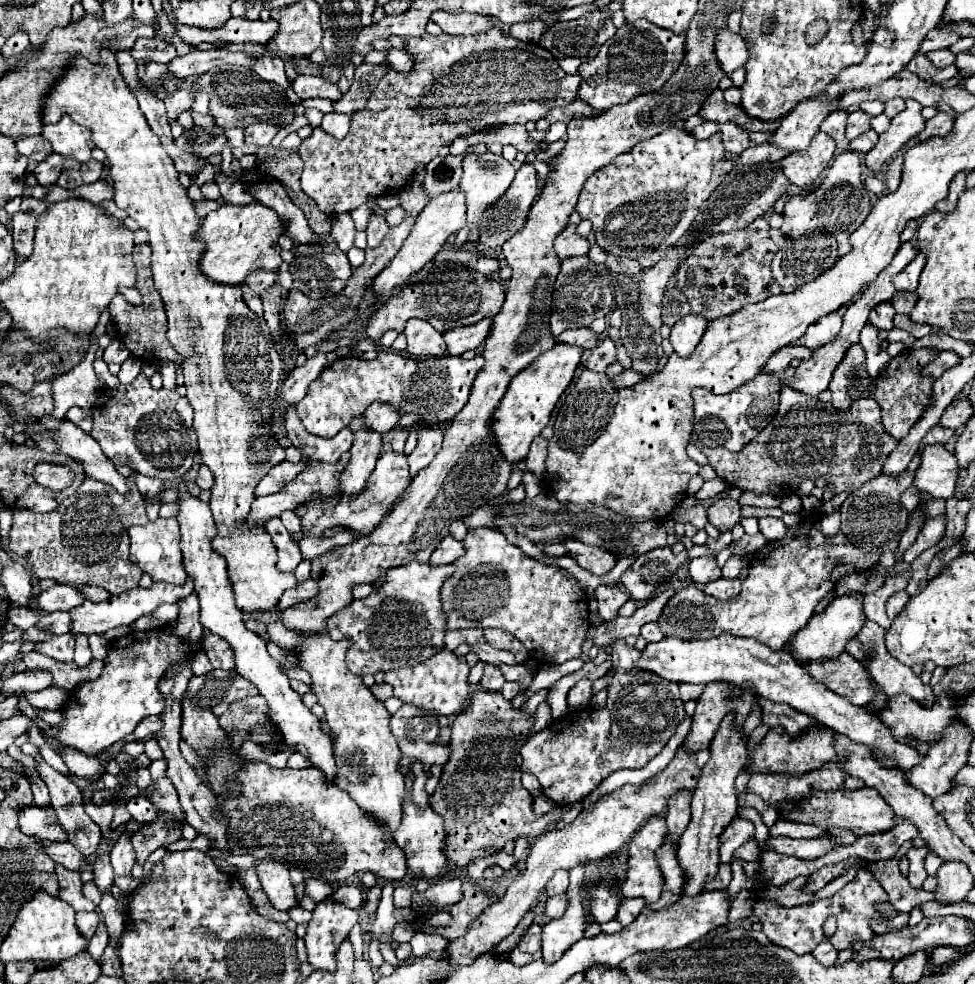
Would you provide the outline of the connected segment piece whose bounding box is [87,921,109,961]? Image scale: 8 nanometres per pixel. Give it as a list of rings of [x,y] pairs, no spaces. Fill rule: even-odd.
[[[100,921],[94,936],[91,938],[89,942],[87,951],[96,961],[100,961],[108,943],[109,935],[106,925],[103,921]]]

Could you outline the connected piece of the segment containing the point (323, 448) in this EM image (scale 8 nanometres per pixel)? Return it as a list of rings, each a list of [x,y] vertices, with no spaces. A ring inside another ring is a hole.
[[[296,406],[286,408],[284,420],[286,420],[288,440],[292,442],[292,446],[296,446],[302,452],[302,460],[308,466],[314,466],[314,464],[320,464],[320,462],[335,464],[339,461],[341,455],[349,451],[352,446],[354,434],[350,428],[344,428],[342,432],[338,432],[336,436],[332,436],[328,440],[310,434],[302,426],[302,422],[296,414]]]

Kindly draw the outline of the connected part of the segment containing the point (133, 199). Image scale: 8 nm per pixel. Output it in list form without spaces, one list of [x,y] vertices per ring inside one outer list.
[[[76,58],[72,66],[66,70],[64,78],[52,88],[50,96],[44,102],[44,124],[58,122],[64,114],[72,116],[74,122],[90,128],[94,144],[106,152],[108,168],[114,184],[114,202],[118,208],[126,208],[130,218],[134,218],[140,228],[150,234],[152,246],[152,274],[156,290],[160,292],[166,314],[168,314],[168,340],[174,350],[184,358],[182,370],[188,388],[188,400],[194,408],[194,432],[200,444],[200,458],[202,464],[210,468],[214,476],[214,486],[210,488],[210,510],[214,516],[214,524],[218,528],[218,536],[214,538],[214,552],[220,552],[226,560],[228,578],[234,586],[236,604],[242,612],[280,612],[280,598],[286,590],[296,588],[298,580],[294,572],[280,572],[276,568],[278,556],[276,546],[266,532],[266,528],[242,528],[242,520],[250,514],[250,506],[254,502],[254,488],[266,472],[274,464],[284,462],[284,448],[276,440],[276,432],[272,430],[270,422],[274,414],[280,410],[280,382],[262,382],[260,376],[266,374],[280,374],[284,376],[284,362],[276,352],[274,338],[268,332],[264,318],[256,316],[242,300],[240,286],[230,284],[214,284],[202,276],[198,268],[198,260],[202,258],[202,242],[196,238],[198,228],[202,226],[202,218],[194,210],[194,202],[188,198],[186,188],[178,182],[178,170],[174,162],[164,152],[158,136],[150,130],[144,114],[138,108],[138,100],[130,92],[128,84],[124,82],[118,64],[110,66],[94,66],[84,58]]]

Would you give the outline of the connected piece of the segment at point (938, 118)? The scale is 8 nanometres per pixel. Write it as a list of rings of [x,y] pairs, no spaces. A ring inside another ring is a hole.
[[[938,112],[934,118],[930,118],[930,120],[926,122],[926,128],[924,128],[924,132],[922,132],[922,140],[934,138],[934,136],[946,136],[948,132],[952,132],[956,116],[958,116],[956,112],[954,112],[954,114]]]

